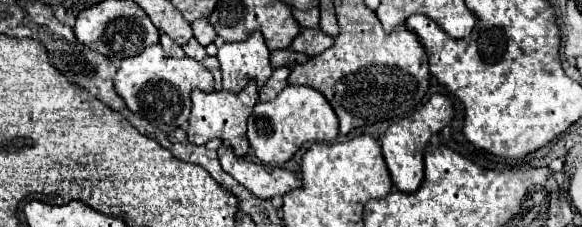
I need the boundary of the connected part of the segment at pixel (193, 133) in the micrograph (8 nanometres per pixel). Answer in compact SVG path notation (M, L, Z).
M249 82L239 94L221 90L221 92L203 92L203 90L193 90L191 94L193 100L193 110L189 116L189 128L187 128L187 138L193 144L207 144L213 138L225 140L231 144L237 156L245 156L249 150L249 140L247 140L247 118L253 112L253 106L257 104L257 84Z

